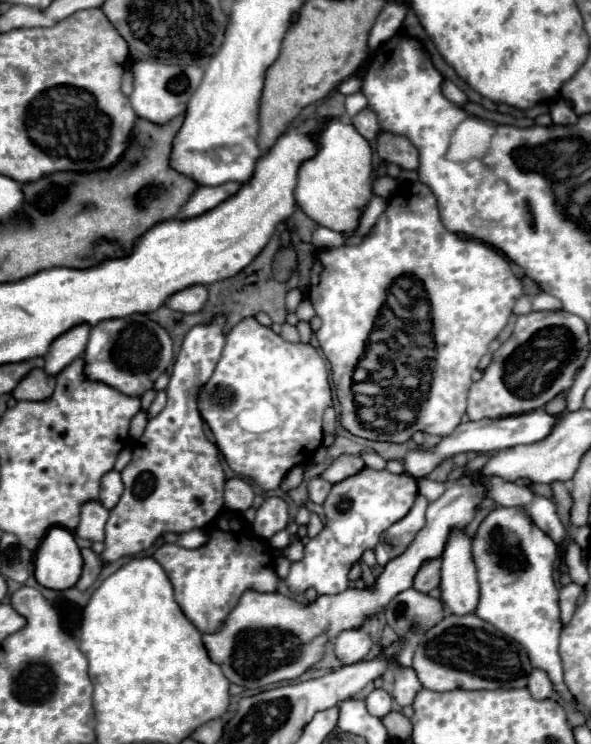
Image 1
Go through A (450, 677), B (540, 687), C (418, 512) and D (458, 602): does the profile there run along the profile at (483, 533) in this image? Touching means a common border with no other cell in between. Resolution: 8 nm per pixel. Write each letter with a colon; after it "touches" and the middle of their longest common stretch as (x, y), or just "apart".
A: touches (506, 634)
B: touches (547, 675)
C: apart
D: touches (476, 574)

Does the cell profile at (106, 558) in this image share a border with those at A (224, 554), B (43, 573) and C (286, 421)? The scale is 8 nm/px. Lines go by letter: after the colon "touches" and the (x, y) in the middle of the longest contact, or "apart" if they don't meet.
A: touches (215, 518)
B: apart
C: touches (208, 379)

